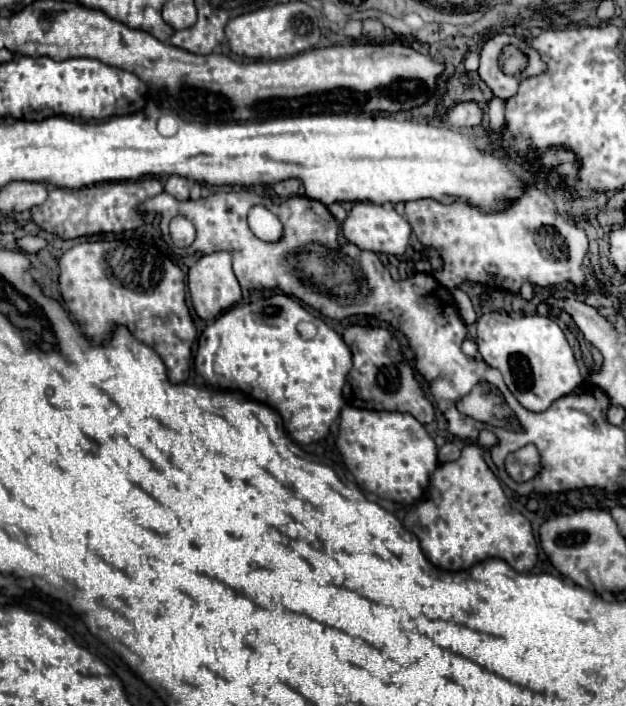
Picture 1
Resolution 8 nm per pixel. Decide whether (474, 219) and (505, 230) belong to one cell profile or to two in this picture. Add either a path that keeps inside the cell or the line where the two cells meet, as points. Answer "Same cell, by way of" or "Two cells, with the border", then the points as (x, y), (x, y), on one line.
Same cell, by way of (490, 220)

